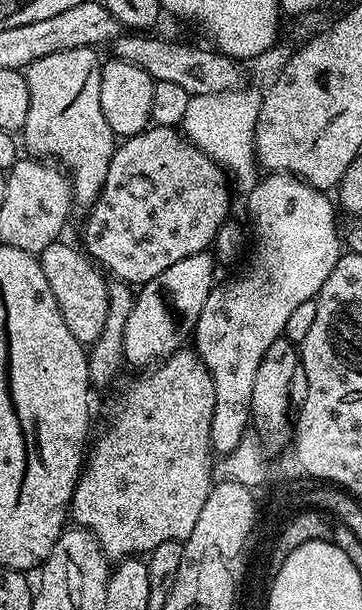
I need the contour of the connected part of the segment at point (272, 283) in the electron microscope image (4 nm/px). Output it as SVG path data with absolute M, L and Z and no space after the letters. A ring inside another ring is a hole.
M273 172L263 177L255 187L246 193L247 212L251 215L251 224L259 237L255 240L255 253L251 256L251 265L247 272L235 276L232 280L220 283L211 289L209 298L197 318L193 333L193 348L199 353L203 365L209 370L215 387L215 409L211 423L211 447L217 453L221 448L237 450L237 446L248 435L251 424L251 403L253 402L253 381L257 378L257 366L265 358L265 350L273 346L287 331L289 314L301 306L301 302L315 300L325 278L333 274L341 255L341 232L335 229L336 205L326 191L306 184L297 176L288 176L286 172Z

